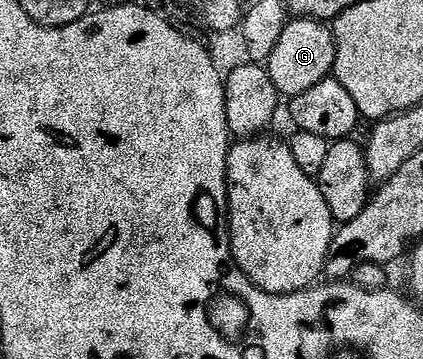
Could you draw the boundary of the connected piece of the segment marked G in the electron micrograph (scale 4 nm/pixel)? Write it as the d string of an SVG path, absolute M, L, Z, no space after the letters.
M291 18L276 46L270 47L271 54L265 61L267 74L279 89L284 99L290 100L309 92L313 84L332 77L335 69L335 32L326 22L312 18Z

